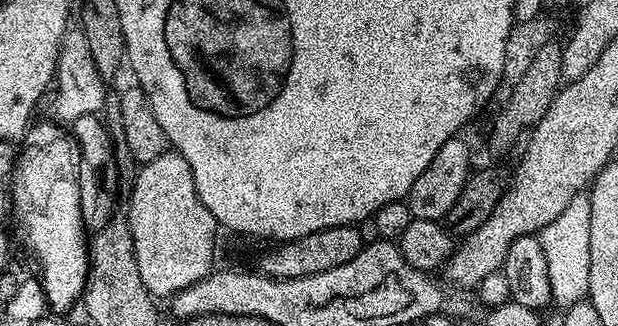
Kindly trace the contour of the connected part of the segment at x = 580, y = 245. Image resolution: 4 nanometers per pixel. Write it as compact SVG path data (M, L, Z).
M582 192L563 208L556 220L551 220L539 235L543 256L547 256L547 276L551 280L553 302L561 308L574 306L588 295L588 277L591 265L591 204L590 195Z

